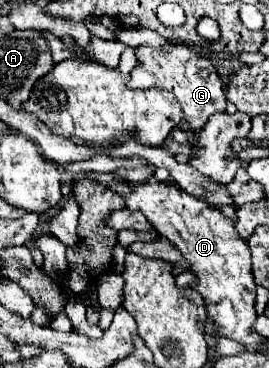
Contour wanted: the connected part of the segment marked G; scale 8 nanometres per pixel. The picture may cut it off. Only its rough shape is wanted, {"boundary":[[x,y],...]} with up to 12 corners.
{"boundary":[[139,46],[129,86],[175,94],[199,132],[225,112],[217,68],[189,46]]}

